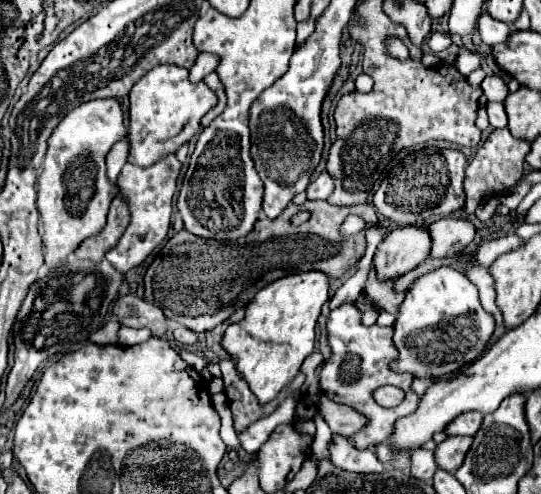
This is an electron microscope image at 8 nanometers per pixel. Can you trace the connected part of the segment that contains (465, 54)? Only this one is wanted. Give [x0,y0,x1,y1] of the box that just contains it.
[453,38,479,76]

